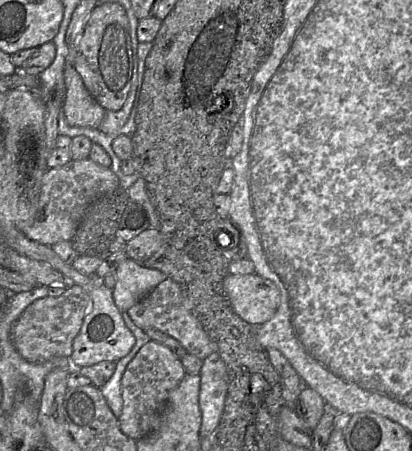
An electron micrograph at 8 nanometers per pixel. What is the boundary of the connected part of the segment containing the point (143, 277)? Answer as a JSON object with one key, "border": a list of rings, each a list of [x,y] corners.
{"border":[[[130,258],[119,264],[115,276],[113,299],[121,313],[126,313],[158,284],[167,279],[161,271],[143,267]]]}

